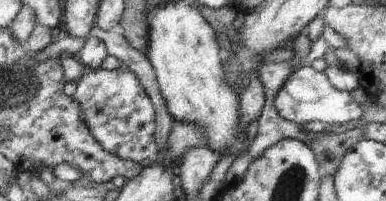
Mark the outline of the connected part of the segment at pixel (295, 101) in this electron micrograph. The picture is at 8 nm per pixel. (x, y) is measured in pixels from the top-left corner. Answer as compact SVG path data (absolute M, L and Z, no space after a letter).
M301 65L289 77L289 80L280 88L275 99L275 106L279 114L288 121L298 125L317 120L325 126L329 124L346 124L351 120L359 120L363 116L361 106L355 103L350 91L340 91L329 80L324 71L317 71L311 65Z

